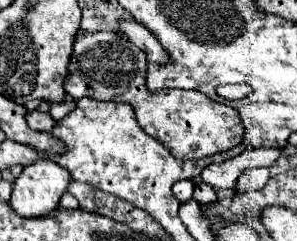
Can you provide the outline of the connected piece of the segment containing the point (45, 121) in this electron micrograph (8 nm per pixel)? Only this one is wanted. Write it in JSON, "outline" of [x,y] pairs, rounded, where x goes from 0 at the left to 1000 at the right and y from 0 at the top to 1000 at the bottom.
{"outline":[[[101,461],[88,477],[88,502],[94,502],[101,535],[148,544],[148,552],[168,552],[168,535],[189,519],[189,502],[175,494],[168,469],[135,469],[135,461]]]}

